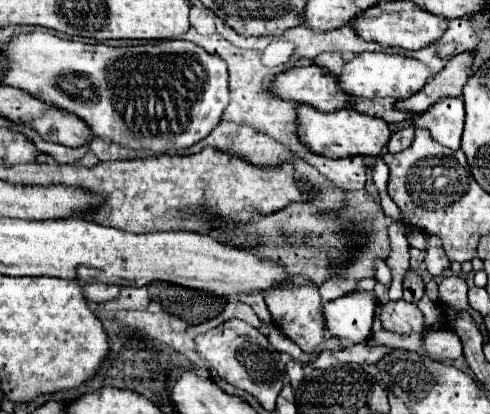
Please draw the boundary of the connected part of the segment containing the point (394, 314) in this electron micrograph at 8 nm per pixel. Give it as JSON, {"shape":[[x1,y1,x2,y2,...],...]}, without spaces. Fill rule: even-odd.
{"shape":[[396,300,396,302,388,302,386,306,380,306,380,318,382,318,382,326,392,332,400,332,400,334,426,332,424,314,416,304,410,304,406,300]]}

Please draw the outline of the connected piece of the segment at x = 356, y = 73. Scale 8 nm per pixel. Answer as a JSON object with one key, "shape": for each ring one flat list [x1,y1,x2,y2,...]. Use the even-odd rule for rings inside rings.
{"shape":[[360,52,344,64,342,72,338,74,338,84,340,88,344,88,344,92,352,96,404,98,418,92,430,78,432,78,432,72,414,58,406,58,400,54,384,54,384,52,382,54]]}

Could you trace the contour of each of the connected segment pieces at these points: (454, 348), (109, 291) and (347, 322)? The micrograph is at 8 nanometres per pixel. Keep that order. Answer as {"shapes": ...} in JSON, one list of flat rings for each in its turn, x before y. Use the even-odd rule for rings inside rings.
{"shapes":[[[428,330,422,336,422,348,432,360,456,360,462,356,460,338,444,330]],[[86,284,84,294,92,302,108,302,120,294,122,286,116,284]],[[354,290,348,292,332,302,324,304,324,318,326,318,326,326,330,330,332,336,338,336,344,344,344,348,364,342,370,338,370,330,372,330,372,322,374,322,374,314,376,314,376,306,378,306,378,298,372,290]]]}

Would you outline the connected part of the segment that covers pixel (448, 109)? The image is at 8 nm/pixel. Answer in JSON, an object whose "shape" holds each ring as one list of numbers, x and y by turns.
{"shape":[[458,96,440,98,418,120,416,126,428,128,432,138,450,150,460,148,464,128,464,102]]}

